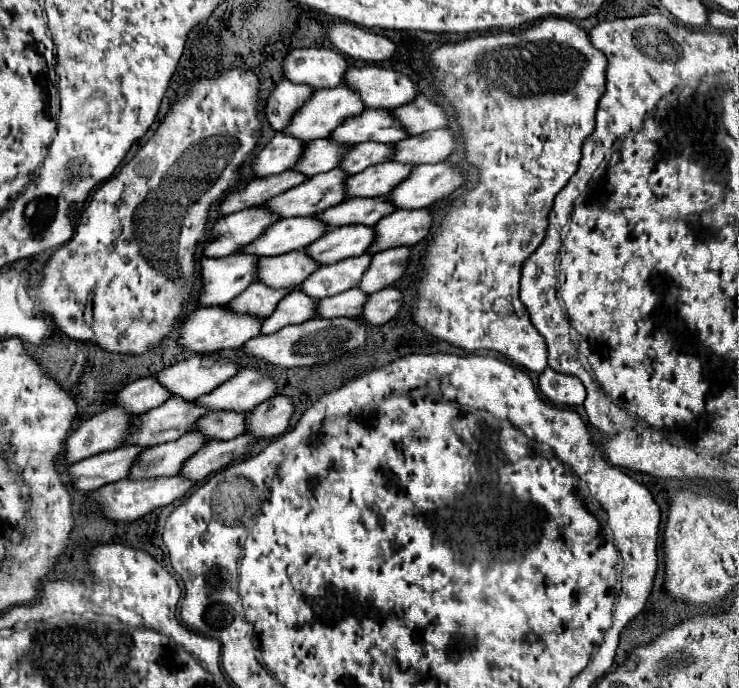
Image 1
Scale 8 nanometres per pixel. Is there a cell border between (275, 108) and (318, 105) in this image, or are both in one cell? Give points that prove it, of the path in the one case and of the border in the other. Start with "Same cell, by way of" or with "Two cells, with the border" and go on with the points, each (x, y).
Two cells, with the border (286, 131), (291, 126), (292, 117), (300, 110), (300, 107), (303, 107), (312, 98), (312, 95), (315, 95), (317, 90)

